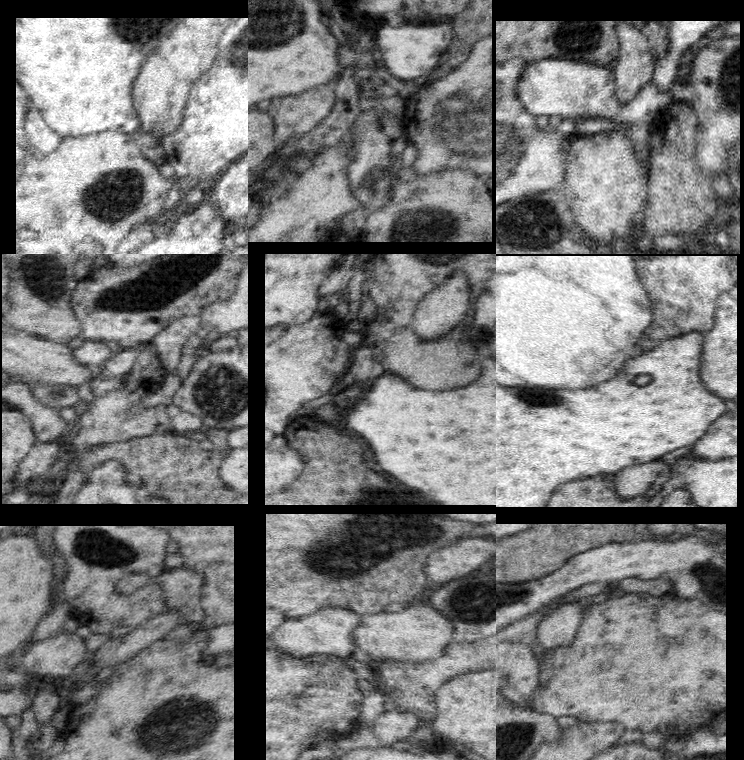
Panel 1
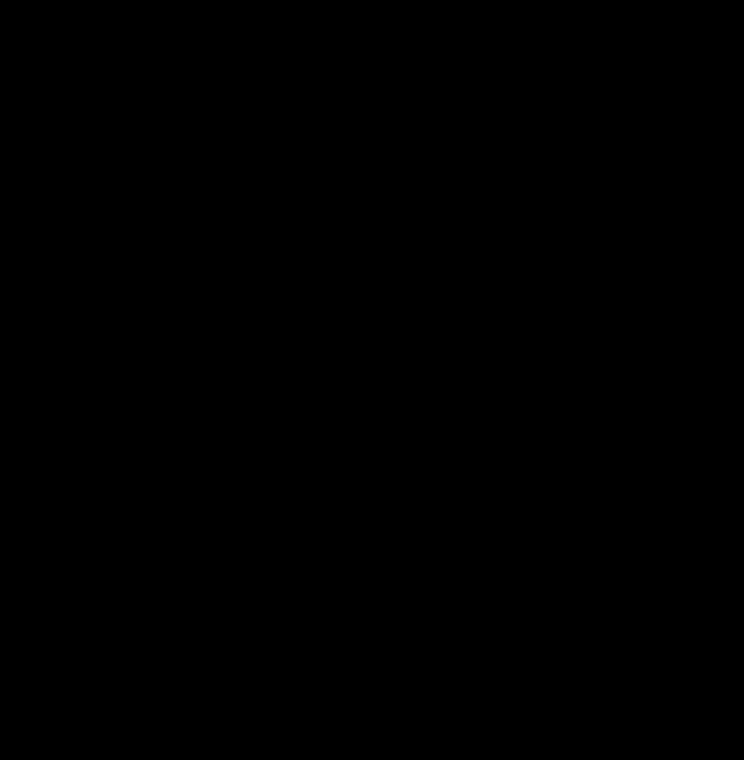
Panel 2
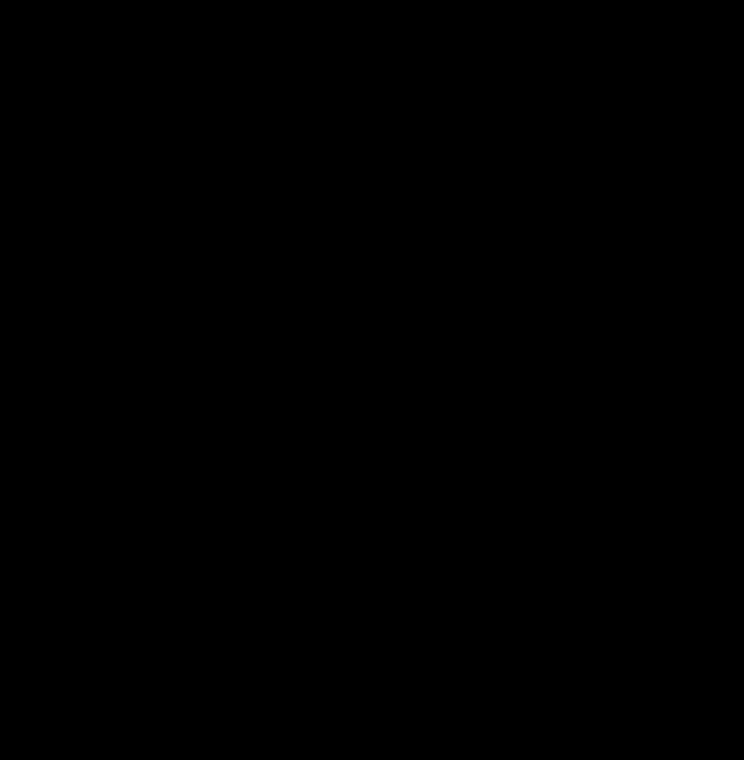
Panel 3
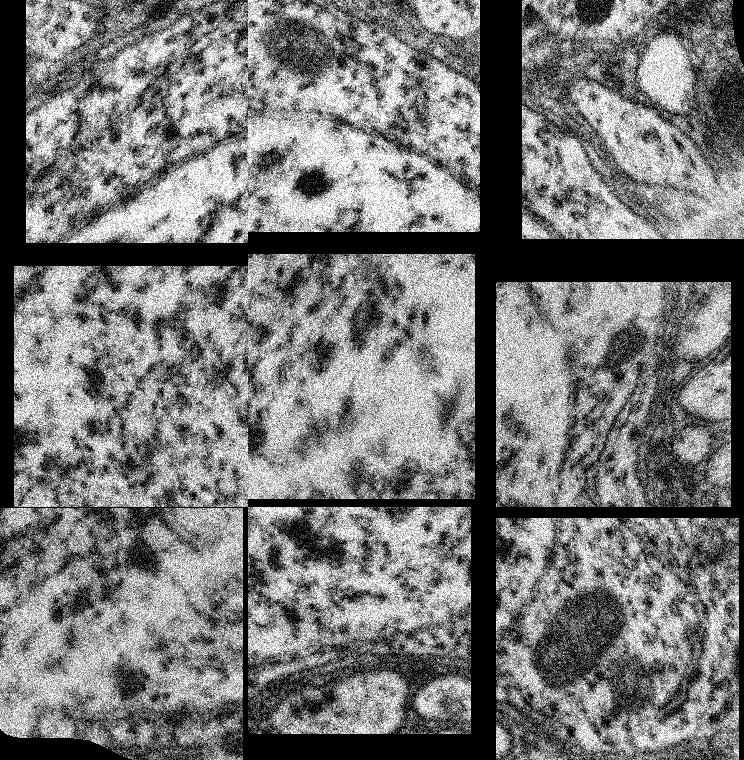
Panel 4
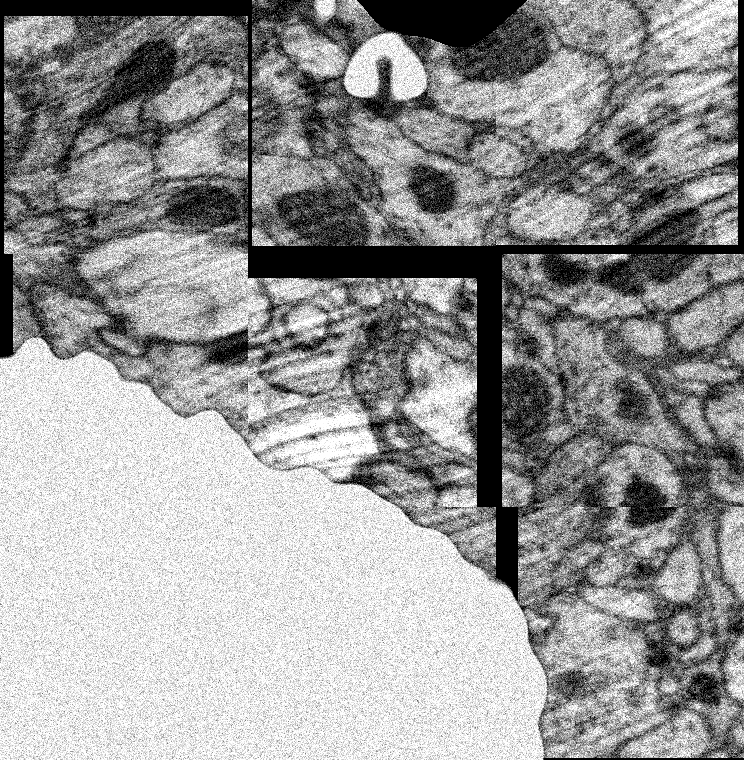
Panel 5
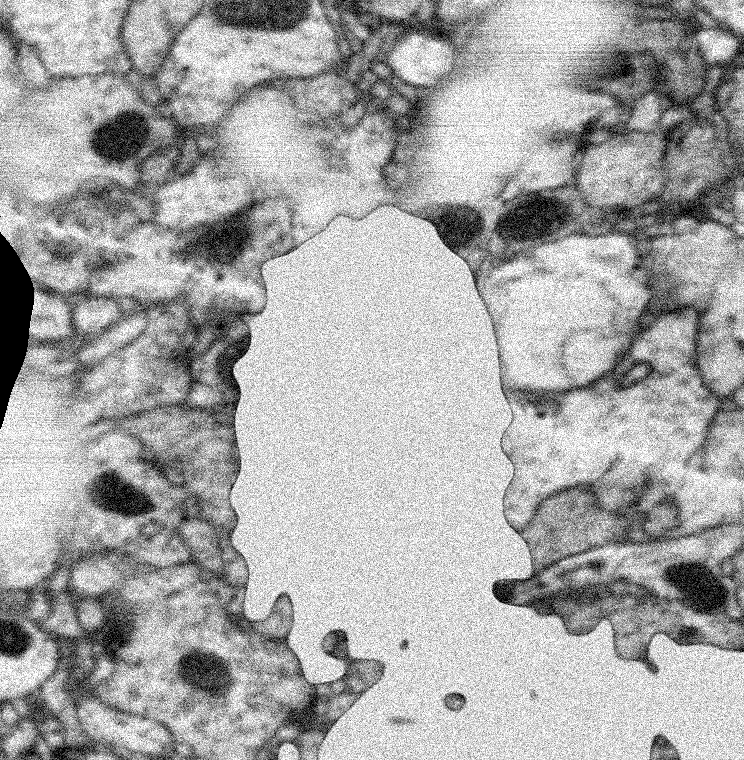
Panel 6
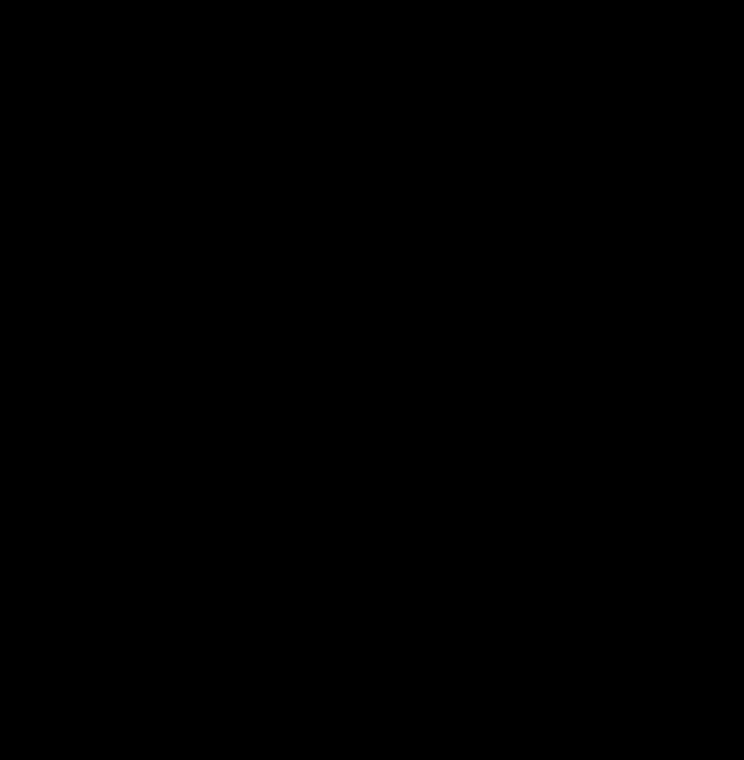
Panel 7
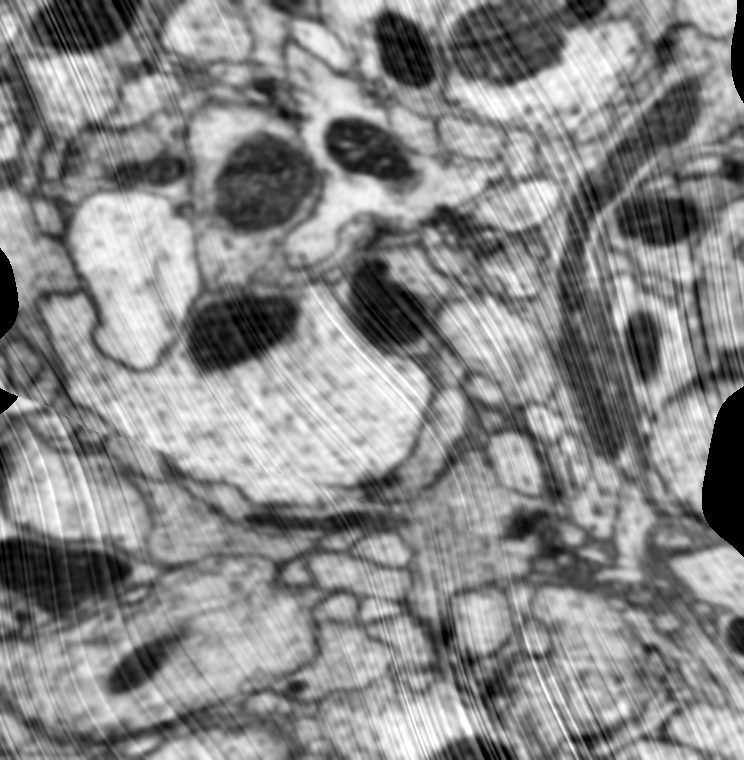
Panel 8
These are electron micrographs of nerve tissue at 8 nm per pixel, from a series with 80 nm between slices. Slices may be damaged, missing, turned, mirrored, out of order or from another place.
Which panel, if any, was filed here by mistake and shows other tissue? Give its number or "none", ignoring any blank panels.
4

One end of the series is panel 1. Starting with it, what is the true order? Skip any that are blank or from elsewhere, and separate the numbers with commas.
1, 6, 5, 8

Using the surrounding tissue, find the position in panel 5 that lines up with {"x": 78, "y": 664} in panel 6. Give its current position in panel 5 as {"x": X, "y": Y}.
{"x": 699, "y": 689}

